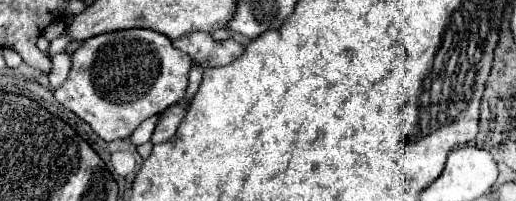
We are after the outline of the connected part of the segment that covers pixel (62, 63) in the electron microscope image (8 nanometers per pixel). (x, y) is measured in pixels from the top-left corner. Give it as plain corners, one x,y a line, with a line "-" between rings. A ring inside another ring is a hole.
61,51
61,53
55,53
49,57
51,59
51,71
49,71
49,81
51,81
51,87
59,87
65,79
67,79
67,73
71,69
71,55
67,51

